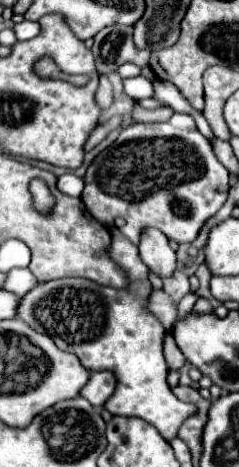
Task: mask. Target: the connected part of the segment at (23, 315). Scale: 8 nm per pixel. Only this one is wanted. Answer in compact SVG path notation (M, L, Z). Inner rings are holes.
M117 230L109 246L111 260L123 270L129 282L125 288L101 286L83 278L43 282L19 300L17 318L33 330L51 336L59 350L75 354L89 372L113 372L117 386L103 408L113 416L143 418L171 442L177 436L179 424L189 416L189 408L195 412L195 406L181 402L167 384L169 366L163 358L165 328L149 312L151 282L147 266L139 260L137 246Z

